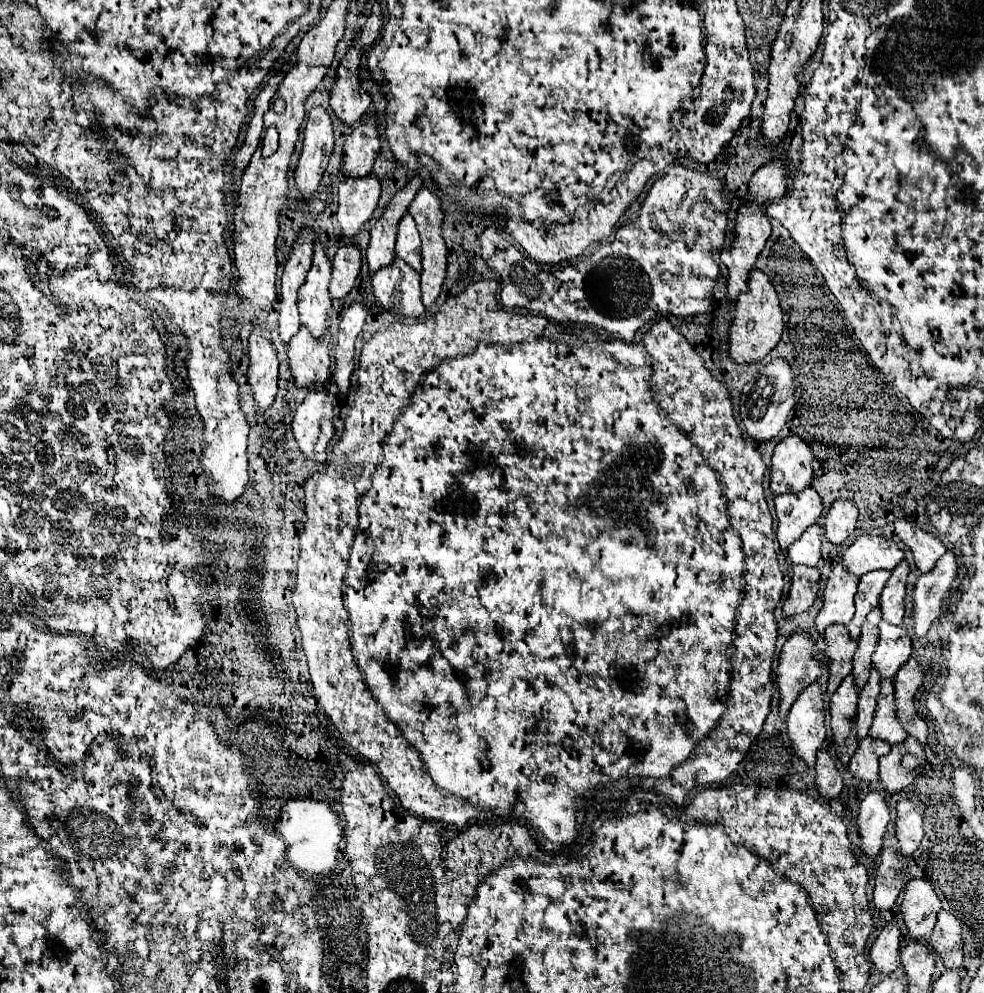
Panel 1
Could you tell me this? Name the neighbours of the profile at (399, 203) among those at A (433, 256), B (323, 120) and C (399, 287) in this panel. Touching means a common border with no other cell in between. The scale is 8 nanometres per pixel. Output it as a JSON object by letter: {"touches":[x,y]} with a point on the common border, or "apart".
{"A":{"touches":[413,199]},"B":"apart","C":{"touches":[385,265]}}

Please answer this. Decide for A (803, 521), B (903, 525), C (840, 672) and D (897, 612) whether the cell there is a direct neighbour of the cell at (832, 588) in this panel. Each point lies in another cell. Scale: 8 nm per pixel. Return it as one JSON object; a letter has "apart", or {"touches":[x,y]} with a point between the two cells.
{"A":"apart","B":"apart","C":{"touches":[834,623]},"D":"apart"}

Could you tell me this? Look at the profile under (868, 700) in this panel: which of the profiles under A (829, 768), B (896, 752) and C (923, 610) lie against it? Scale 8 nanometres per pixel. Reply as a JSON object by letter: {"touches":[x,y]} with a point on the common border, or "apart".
{"A":"apart","B":"apart","C":"apart"}

